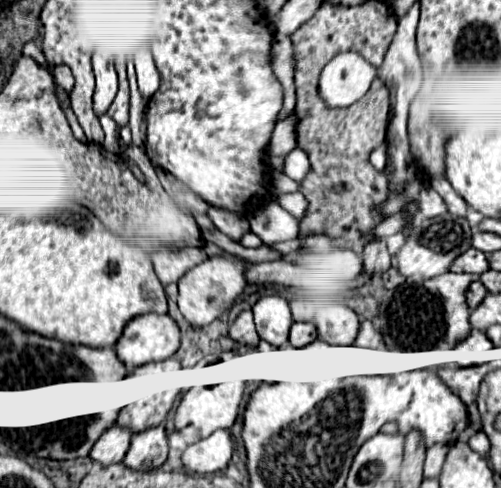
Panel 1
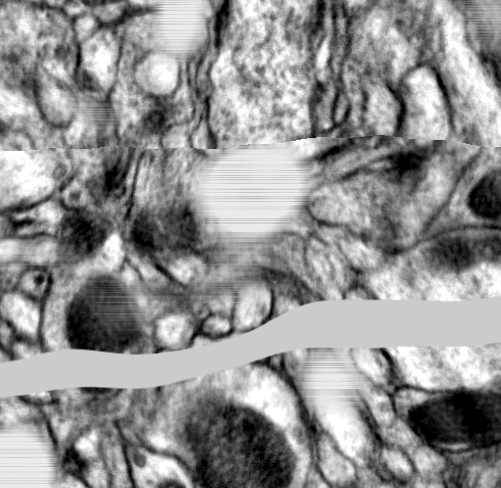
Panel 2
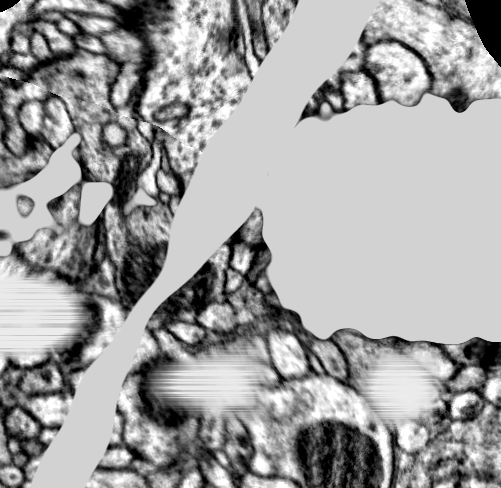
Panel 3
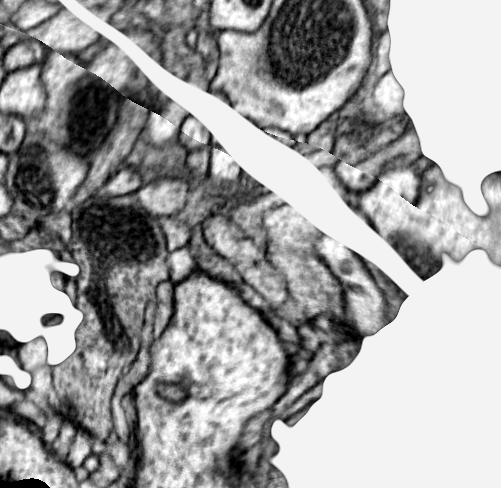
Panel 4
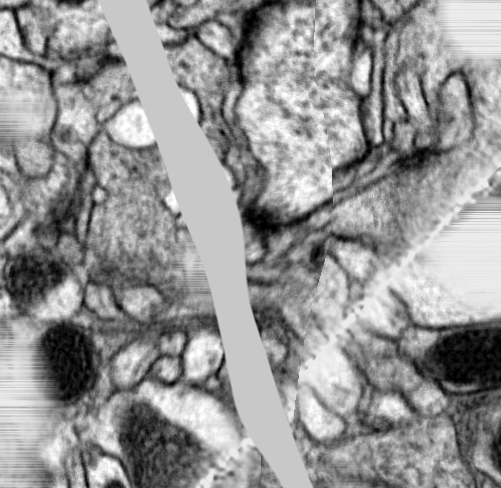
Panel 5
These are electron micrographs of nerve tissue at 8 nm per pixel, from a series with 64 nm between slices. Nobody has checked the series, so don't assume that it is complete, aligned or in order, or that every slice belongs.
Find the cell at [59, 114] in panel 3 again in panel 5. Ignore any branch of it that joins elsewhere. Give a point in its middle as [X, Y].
[77, 128]

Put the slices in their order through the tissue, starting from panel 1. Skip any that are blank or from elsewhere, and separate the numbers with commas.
1, 5, 2, 3, 4

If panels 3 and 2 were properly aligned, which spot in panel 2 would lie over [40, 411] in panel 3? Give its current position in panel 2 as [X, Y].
[16, 315]

